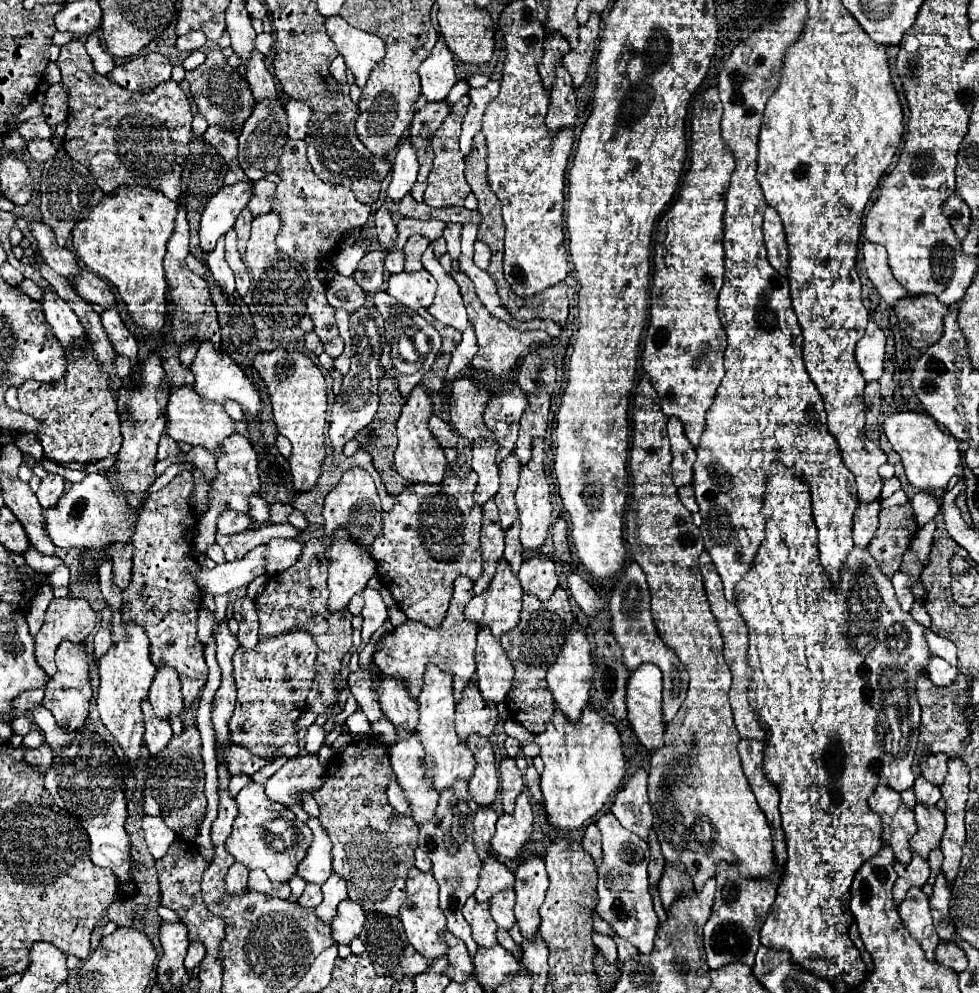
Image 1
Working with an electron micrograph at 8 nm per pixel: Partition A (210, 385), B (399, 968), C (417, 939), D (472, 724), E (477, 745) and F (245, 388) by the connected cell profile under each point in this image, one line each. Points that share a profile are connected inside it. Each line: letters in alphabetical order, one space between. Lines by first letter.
A F
B
C
D
E

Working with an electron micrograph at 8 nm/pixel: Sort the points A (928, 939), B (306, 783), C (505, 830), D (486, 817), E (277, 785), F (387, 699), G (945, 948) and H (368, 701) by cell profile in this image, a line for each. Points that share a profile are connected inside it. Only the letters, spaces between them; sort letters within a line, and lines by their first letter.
A
B E
C
D
F
G
H

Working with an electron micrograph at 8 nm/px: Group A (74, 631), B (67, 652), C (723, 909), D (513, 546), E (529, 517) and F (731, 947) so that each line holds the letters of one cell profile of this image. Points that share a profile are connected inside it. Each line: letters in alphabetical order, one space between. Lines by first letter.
A
B
C F
D
E

